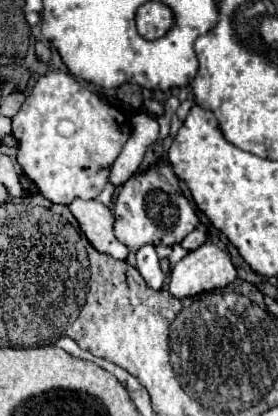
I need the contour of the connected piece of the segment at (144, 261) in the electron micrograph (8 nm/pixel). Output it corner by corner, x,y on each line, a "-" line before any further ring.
141,246
137,250
137,270
141,272
141,276
145,278
147,286
153,290
161,290
163,282
165,282
165,274
159,268
159,258
153,246

